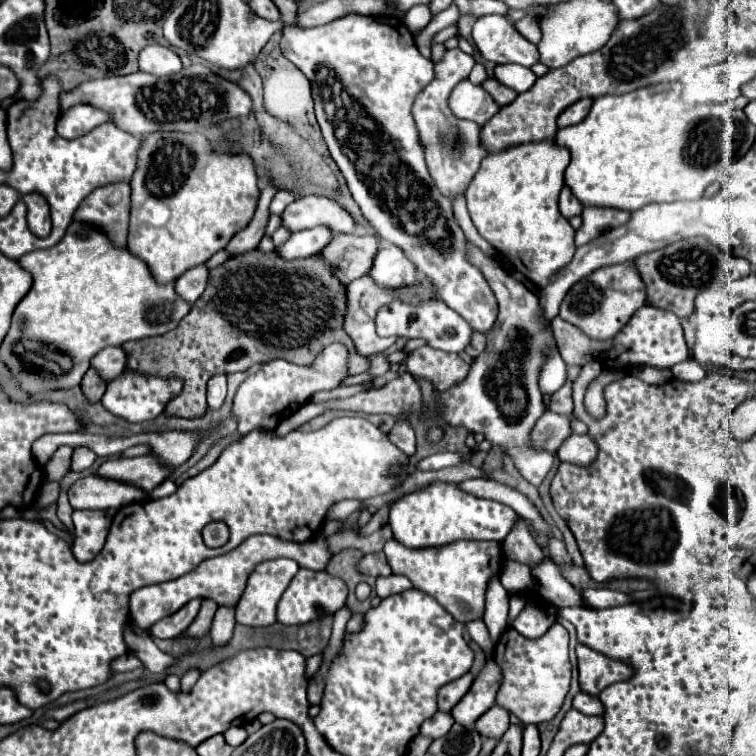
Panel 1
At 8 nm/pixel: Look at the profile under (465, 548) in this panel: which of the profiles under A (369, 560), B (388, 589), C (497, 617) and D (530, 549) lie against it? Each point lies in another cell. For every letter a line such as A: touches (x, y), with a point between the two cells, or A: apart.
A: touches (387, 562)
B: touches (405, 577)
C: touches (485, 595)
D: touches (502, 551)

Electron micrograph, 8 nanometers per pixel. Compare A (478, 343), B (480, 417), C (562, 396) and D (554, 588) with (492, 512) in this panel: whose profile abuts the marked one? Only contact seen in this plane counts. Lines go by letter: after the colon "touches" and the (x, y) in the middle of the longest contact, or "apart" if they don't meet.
A: apart
B: apart
C: apart
D: apart

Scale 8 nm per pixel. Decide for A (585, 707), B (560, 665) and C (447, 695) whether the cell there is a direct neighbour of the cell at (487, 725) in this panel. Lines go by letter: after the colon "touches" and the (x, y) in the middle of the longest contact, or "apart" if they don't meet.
A: apart
B: touches (502, 707)
C: apart

